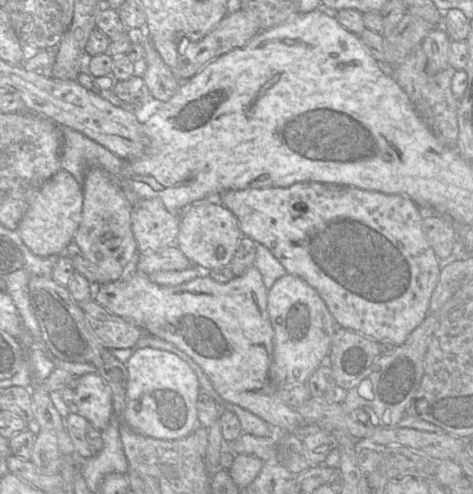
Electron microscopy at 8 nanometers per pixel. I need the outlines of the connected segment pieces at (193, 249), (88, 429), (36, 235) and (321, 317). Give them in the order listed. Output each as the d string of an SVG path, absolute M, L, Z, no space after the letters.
M203 199L192 203L181 212L175 244L193 266L206 270L209 275L214 268L229 266L242 236L236 216L227 207Z
M70 413L65 417L64 422L78 455L91 458L100 453L103 448L101 431L94 428L86 418L76 413Z
M60 169L32 195L17 232L33 254L41 257L61 255L74 239L82 209L82 185L70 172Z
M286 274L268 290L267 310L274 331L271 379L277 388L307 383L313 372L329 358L332 338L338 326L319 294L302 278Z

